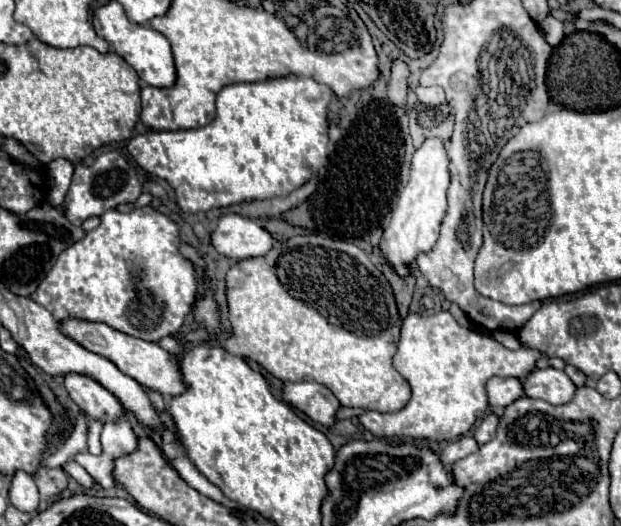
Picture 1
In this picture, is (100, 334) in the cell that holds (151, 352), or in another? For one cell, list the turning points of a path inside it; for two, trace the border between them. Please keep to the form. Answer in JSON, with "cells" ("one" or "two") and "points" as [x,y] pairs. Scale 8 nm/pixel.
{"cells":"one","points":[[127,356],[104,332]]}

